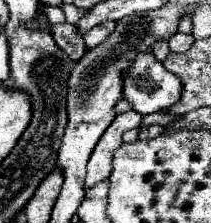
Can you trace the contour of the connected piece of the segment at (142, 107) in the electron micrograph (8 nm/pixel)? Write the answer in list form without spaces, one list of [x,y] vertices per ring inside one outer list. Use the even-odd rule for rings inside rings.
[[[152,52],[136,56],[124,80],[124,98],[134,106],[136,112],[144,116],[166,110],[180,100],[180,94],[180,78],[168,72]]]

